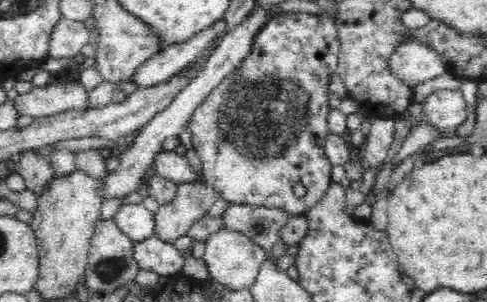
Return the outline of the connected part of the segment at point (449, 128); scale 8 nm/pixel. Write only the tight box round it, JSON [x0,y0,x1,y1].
[423,89,467,137]

